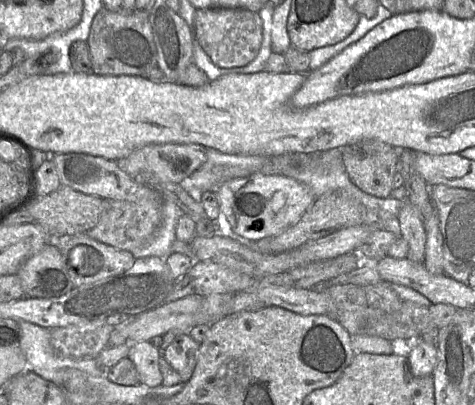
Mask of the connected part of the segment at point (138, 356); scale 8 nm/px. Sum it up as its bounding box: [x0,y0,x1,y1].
[128,341,162,387]

